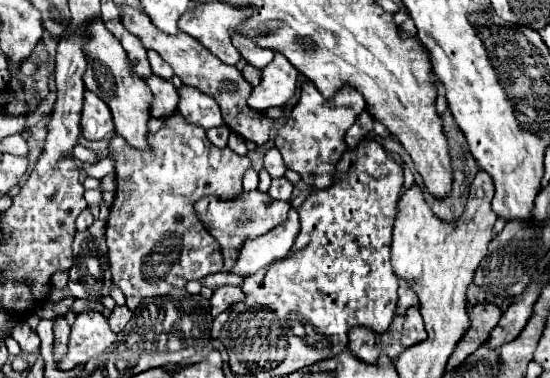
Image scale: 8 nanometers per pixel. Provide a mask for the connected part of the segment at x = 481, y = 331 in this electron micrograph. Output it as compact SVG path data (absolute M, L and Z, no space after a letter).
M480 303L470 309L470 331L460 341L460 347L456 351L464 351L464 357L472 355L490 335L490 331L498 325L502 317L502 311L496 303Z

